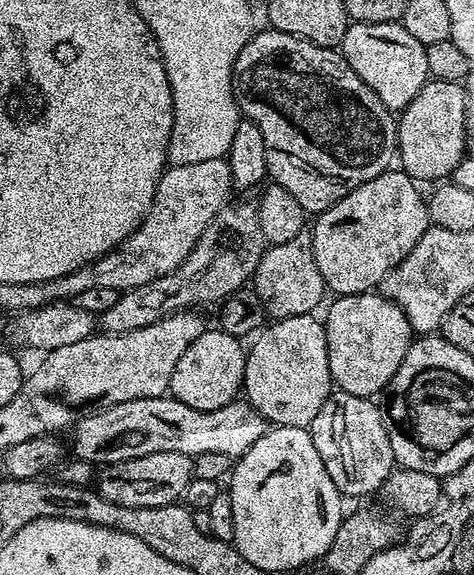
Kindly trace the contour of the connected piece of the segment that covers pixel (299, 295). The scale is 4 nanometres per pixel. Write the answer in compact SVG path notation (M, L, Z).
M311 233L294 236L294 240L286 240L286 244L269 245L256 269L254 289L262 300L265 311L273 319L312 314L315 306L320 301L325 301L326 287L322 272L318 272L318 264L314 260Z

